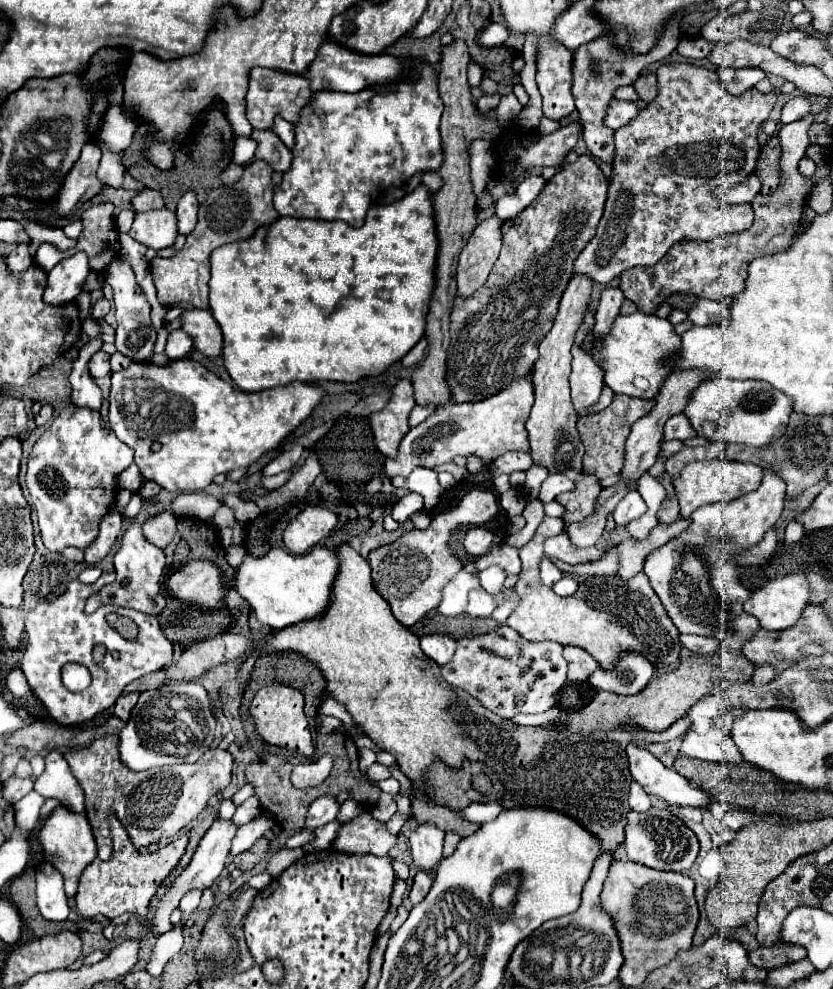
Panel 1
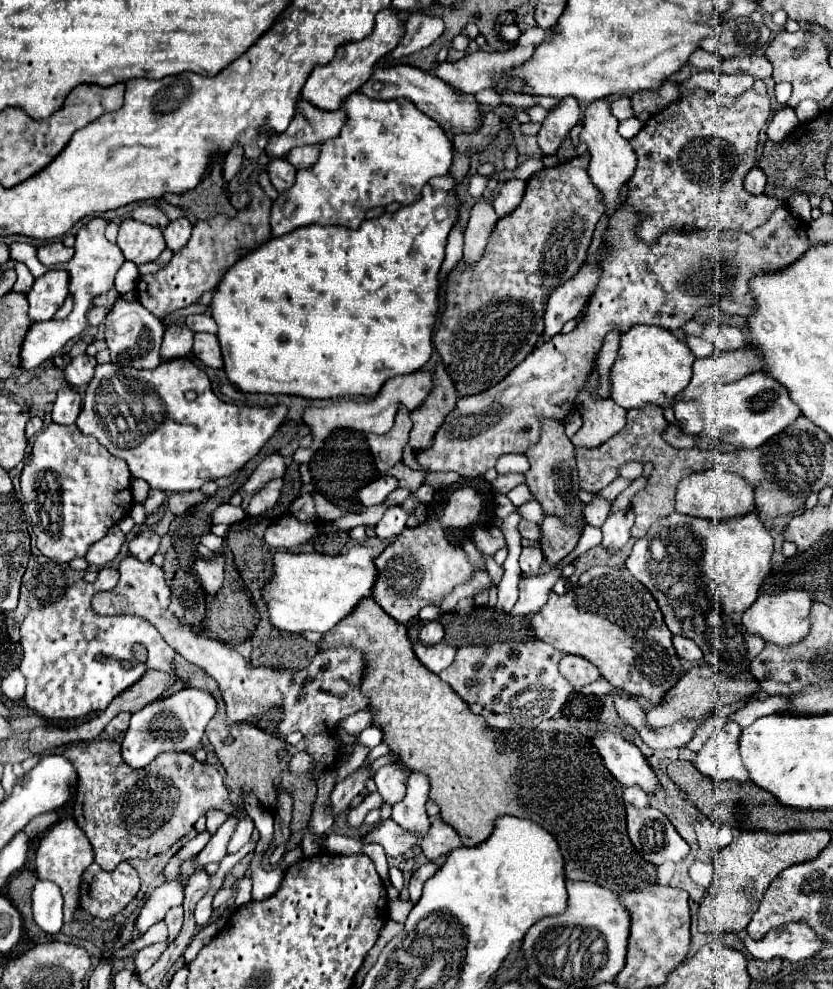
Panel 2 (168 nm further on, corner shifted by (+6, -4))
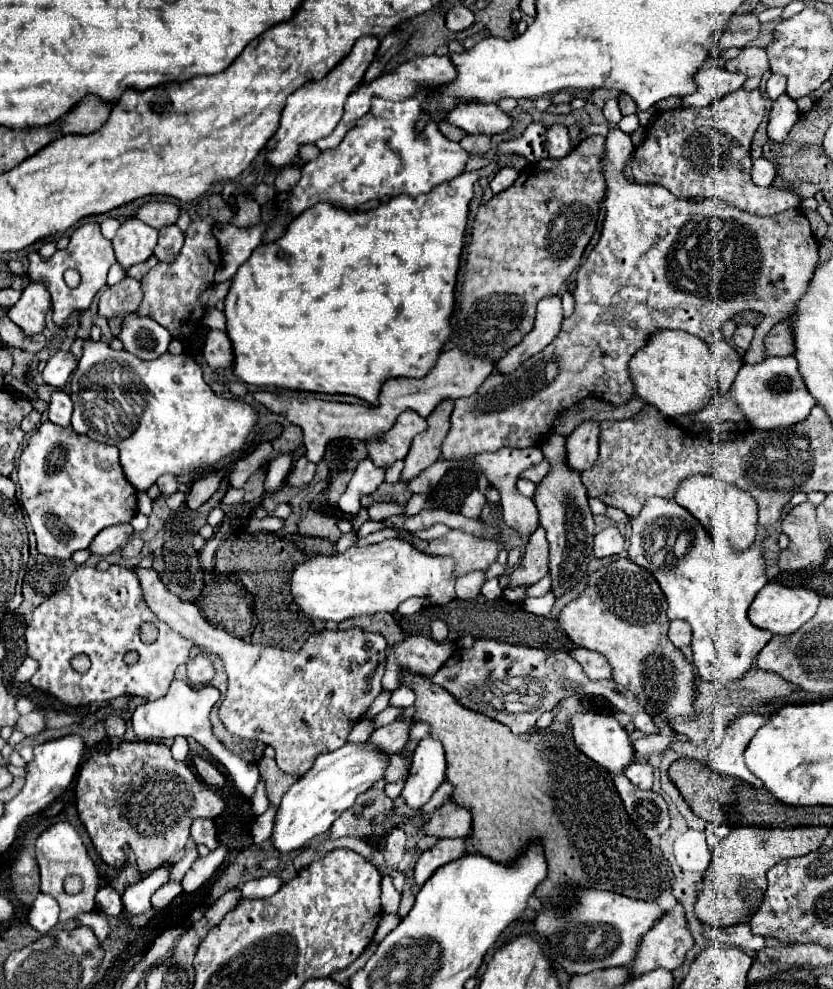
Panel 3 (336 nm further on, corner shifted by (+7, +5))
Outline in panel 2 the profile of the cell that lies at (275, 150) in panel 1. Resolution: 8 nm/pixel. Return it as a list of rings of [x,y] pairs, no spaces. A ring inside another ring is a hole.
[[[275,159],[275,161],[271,161],[267,165],[267,173],[269,173],[269,179],[271,179],[273,187],[277,189],[277,193],[283,193],[285,189],[291,189],[293,187],[297,169],[289,161]]]

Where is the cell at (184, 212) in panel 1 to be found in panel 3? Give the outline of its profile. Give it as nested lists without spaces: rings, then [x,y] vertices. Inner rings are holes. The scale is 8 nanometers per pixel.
[[[176,224],[164,226],[164,228],[160,228],[160,238],[158,238],[158,246],[156,246],[154,254],[162,262],[172,262],[176,258],[176,254],[180,252],[182,244],[184,244],[184,232]]]

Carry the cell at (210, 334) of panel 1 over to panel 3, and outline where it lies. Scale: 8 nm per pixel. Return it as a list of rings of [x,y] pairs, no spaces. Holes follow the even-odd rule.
[[[210,330],[202,348],[202,356],[212,368],[228,368],[234,362],[234,354],[226,332]]]

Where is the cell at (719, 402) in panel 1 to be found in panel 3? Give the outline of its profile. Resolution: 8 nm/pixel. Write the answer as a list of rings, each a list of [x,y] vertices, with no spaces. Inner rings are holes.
[[[794,356],[786,358],[766,358],[760,364],[742,364],[736,374],[736,380],[730,388],[730,396],[734,404],[742,410],[750,428],[754,430],[772,430],[780,426],[790,426],[808,416],[808,412],[816,406],[804,382],[798,374],[798,364]]]

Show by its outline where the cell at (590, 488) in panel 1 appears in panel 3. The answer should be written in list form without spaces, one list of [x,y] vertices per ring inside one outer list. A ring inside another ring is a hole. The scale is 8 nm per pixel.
[[[538,526],[538,530],[530,536],[522,562],[510,574],[510,586],[534,584],[542,580],[548,574],[548,554],[550,544],[546,540],[546,532],[542,530],[542,526]]]

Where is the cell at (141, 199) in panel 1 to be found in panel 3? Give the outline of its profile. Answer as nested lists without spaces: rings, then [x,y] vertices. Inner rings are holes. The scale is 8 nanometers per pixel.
[[[152,200],[152,202],[146,202],[146,204],[142,204],[138,208],[136,218],[142,220],[142,222],[146,222],[148,226],[160,230],[166,224],[174,224],[176,222],[176,218],[178,218],[178,206],[170,204],[170,202]]]

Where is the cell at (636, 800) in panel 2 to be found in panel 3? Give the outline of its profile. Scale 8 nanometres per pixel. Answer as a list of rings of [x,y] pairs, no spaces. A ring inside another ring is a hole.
[[[634,762],[634,764],[630,764],[630,766],[626,768],[624,774],[626,774],[626,778],[628,778],[636,788],[640,788],[640,790],[650,790],[650,788],[652,788],[652,780],[654,780],[652,772],[654,772],[654,768],[652,768],[650,764]]]

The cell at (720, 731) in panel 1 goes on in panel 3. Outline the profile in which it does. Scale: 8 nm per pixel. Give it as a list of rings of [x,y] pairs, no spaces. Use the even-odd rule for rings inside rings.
[[[742,714],[738,716],[724,732],[724,736],[714,744],[714,748],[708,754],[708,764],[712,770],[734,776],[740,780],[746,780],[754,784],[756,788],[762,786],[762,782],[746,768],[744,764],[744,750],[748,742],[754,738],[758,728],[764,724],[764,716],[758,714]]]

